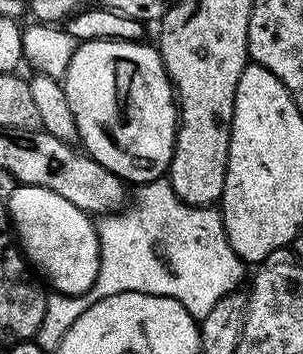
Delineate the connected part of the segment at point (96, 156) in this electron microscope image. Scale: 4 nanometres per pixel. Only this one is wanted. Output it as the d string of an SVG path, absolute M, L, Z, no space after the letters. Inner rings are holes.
M83 40L68 62L64 87L86 155L134 186L167 175L174 153L174 136L178 132L178 105L174 85L170 83L157 47L150 45L149 48L146 42L136 40Z

